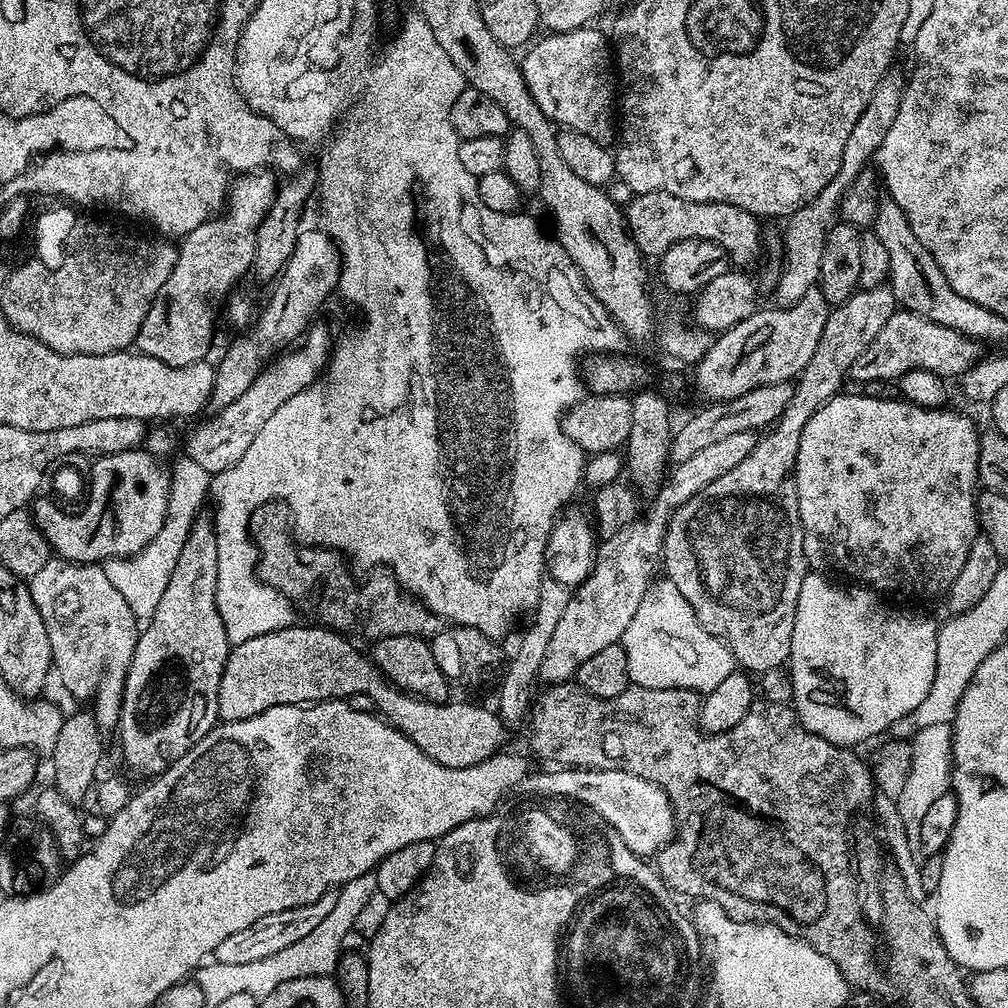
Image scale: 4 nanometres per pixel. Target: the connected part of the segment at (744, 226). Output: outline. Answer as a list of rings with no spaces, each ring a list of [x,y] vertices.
[[[664,192],[633,195],[630,200],[632,201],[628,204],[628,212],[626,208],[626,227],[632,239],[635,240],[636,247],[640,249],[645,257],[660,257],[670,246],[674,246],[674,242],[682,242],[683,240],[708,240],[712,244],[719,244],[727,255],[729,252],[732,255],[733,262],[736,263],[733,265],[744,266],[740,264],[754,263],[753,265],[755,265],[757,263],[756,255],[760,252],[761,221],[755,215],[744,209],[740,209],[738,206],[696,203]]]

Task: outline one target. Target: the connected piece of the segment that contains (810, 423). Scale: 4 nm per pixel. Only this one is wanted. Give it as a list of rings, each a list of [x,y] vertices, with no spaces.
[[[836,394],[831,400],[825,400],[821,408],[812,415],[809,420],[803,421],[804,429],[802,430],[802,438],[798,446],[798,458],[796,459],[796,497],[798,497],[798,506],[800,507],[800,525],[804,531],[804,559],[813,569],[828,570],[824,568],[833,568],[836,572],[845,572],[848,576],[853,576],[853,581],[863,582],[868,586],[875,586],[877,589],[885,588],[888,592],[896,592],[899,588],[912,588],[912,592],[916,596],[940,596],[943,597],[947,593],[948,588],[954,582],[954,578],[958,578],[962,566],[966,562],[966,554],[970,554],[970,546],[976,541],[978,535],[978,513],[976,510],[976,498],[978,495],[978,477],[980,474],[980,438],[981,433],[976,432],[976,424],[968,416],[963,416],[960,412],[951,412],[951,407],[943,408],[923,408],[917,404],[909,404],[907,400],[901,398],[898,400],[879,400],[878,398],[870,398],[863,394],[857,396],[841,396]]]

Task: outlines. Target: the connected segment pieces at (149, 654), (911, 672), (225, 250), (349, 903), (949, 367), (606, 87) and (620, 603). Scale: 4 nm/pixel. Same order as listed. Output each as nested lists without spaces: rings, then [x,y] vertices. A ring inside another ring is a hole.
[[[200,514],[193,522],[192,531],[186,538],[182,552],[165,593],[158,601],[149,628],[139,633],[130,658],[124,690],[120,697],[120,717],[115,722],[114,733],[120,739],[120,752],[124,760],[136,772],[145,772],[152,778],[164,772],[182,754],[186,754],[217,723],[216,694],[224,663],[230,651],[230,643],[223,622],[216,609],[213,595],[215,566],[218,559],[213,548],[213,531],[209,517]]]
[[[812,570],[805,575],[804,581],[802,582],[802,590],[798,590],[798,606],[796,607],[796,613],[794,614],[794,630],[792,631],[792,641],[790,642],[790,654],[788,655],[788,662],[786,665],[786,671],[791,676],[792,679],[792,699],[791,703],[794,705],[794,711],[796,717],[800,719],[800,724],[806,730],[810,730],[811,732],[817,732],[822,738],[826,738],[831,742],[831,744],[839,744],[841,746],[856,746],[852,744],[864,744],[867,740],[872,740],[875,736],[880,736],[884,731],[895,729],[896,723],[899,722],[902,718],[906,718],[909,716],[912,711],[915,710],[918,706],[922,706],[922,698],[926,698],[926,694],[930,694],[932,692],[932,683],[934,682],[934,678],[936,677],[936,664],[938,663],[938,642],[940,641],[938,635],[938,624],[937,621],[932,621],[930,617],[923,616],[920,612],[911,612],[910,609],[904,608],[891,608],[890,605],[887,604],[884,600],[879,600],[878,597],[875,596],[877,593],[873,591],[871,587],[868,586],[852,586],[856,588],[843,588],[840,584],[835,584],[832,580],[827,580],[827,575],[821,574],[819,571]]]
[[[253,170],[237,175],[226,194],[226,203],[219,213],[220,220],[210,218],[183,237],[174,270],[154,298],[136,335],[135,347],[140,347],[137,349],[143,355],[175,368],[190,366],[209,355],[212,320],[208,317],[208,304],[204,299],[215,288],[224,292],[235,280],[252,272],[256,231],[262,218],[266,218],[272,209],[278,187],[278,180],[271,174],[268,170]]]
[[[375,871],[362,874],[350,882],[346,882],[336,892],[336,901],[333,909],[326,914],[317,928],[310,930],[299,942],[286,947],[268,958],[255,960],[252,963],[242,964],[216,964],[214,970],[220,976],[238,976],[239,991],[248,992],[257,1000],[264,999],[277,989],[278,985],[284,985],[288,981],[297,980],[298,977],[325,976],[333,973],[340,959],[344,947],[344,940],[355,929],[358,915],[362,906],[370,901],[372,895],[377,892]]]
[[[897,310],[893,316],[874,336],[866,350],[854,363],[851,364],[850,374],[859,382],[869,380],[894,380],[907,372],[914,370],[926,370],[933,372],[941,378],[959,378],[965,372],[970,371],[975,364],[982,359],[981,341],[975,340],[973,336],[962,334],[950,326],[942,326],[938,322],[928,320],[916,312]]]
[[[585,26],[572,32],[545,35],[545,40],[537,39],[523,53],[525,56],[520,64],[520,72],[524,76],[529,94],[534,98],[534,102],[538,102],[542,114],[546,114],[548,120],[557,126],[581,132],[584,136],[604,142],[607,141],[608,131],[611,128],[613,131],[614,128],[614,122],[612,126],[614,52],[612,48],[608,49],[607,38],[594,27]]]
[[[630,526],[615,532],[605,537],[597,547],[591,573],[575,589],[546,647],[538,675],[541,681],[564,682],[568,678],[573,679],[586,660],[623,639],[627,626],[649,593],[651,583],[645,546],[648,540],[642,531],[634,529]]]

